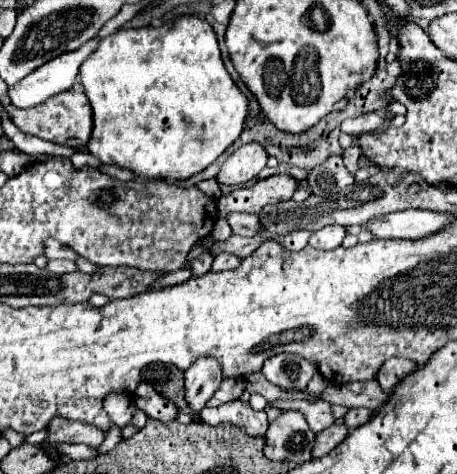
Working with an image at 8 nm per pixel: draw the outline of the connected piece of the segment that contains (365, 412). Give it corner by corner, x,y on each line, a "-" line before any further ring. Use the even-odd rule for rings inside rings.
349,409
345,415
345,425
347,429
357,429
359,425
367,423
371,419
373,411
371,409

